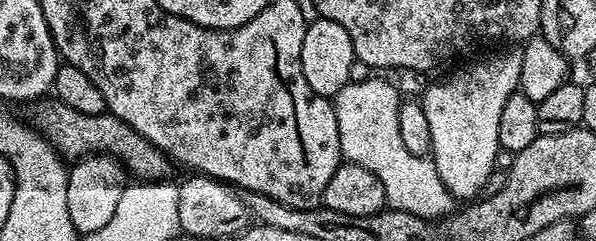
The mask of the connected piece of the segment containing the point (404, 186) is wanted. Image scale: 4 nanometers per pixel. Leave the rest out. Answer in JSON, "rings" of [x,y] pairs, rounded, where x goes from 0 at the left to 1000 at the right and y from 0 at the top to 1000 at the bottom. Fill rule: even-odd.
{"rings":[[[641,320],[611,328],[597,378],[591,373],[569,378],[560,402],[572,647],[634,734],[644,772],[644,838],[656,871],[680,876],[720,917],[760,888],[762,830],[748,768],[742,768],[732,680],[723,656],[691,643],[688,618],[674,602],[664,515],[674,398]]]}

